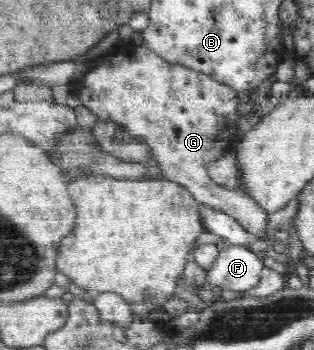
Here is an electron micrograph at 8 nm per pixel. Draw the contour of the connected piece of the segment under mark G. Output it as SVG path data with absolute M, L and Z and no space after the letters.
M146 45L134 47L128 52L118 52L112 58L106 58L96 68L85 72L83 76L71 84L71 92L80 100L84 108L88 108L100 121L112 121L122 125L128 132L139 136L147 144L151 158L156 160L157 168L161 168L161 176L173 183L185 186L191 195L208 208L216 208L232 216L240 223L252 238L268 239L264 236L268 214L242 190L230 190L216 184L206 170L207 165L220 156L224 156L230 146L241 141L238 124L240 101L233 88L214 80L207 74L196 72L190 68L167 62Z

